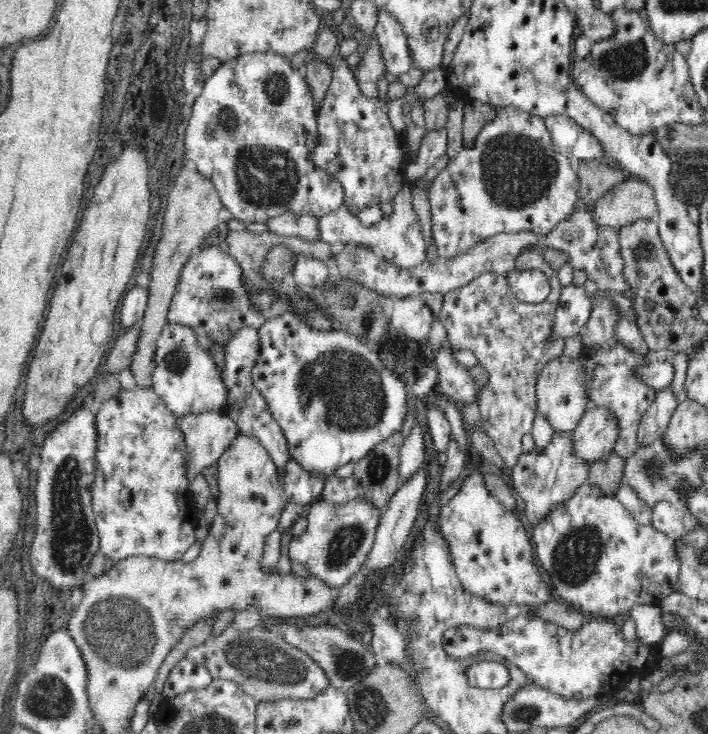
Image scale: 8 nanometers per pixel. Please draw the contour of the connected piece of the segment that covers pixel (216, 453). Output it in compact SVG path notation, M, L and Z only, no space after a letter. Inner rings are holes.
M223 410L184 417L184 430L191 450L192 480L202 474L205 467L217 462L236 432L239 432Z

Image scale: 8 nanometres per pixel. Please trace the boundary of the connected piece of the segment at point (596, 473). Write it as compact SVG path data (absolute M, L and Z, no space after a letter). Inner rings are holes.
M615 449L607 456L594 458L589 463L588 484L604 489L604 492L613 494L614 488L622 481L621 471L624 463Z

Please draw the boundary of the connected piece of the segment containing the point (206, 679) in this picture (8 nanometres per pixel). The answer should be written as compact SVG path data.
M182 659L170 670L162 694L166 697L190 689L200 689L208 686L212 680L214 679L204 665Z

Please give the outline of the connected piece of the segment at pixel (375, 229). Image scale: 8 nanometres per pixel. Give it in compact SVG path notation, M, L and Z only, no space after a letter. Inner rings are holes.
M405 181L398 192L392 196L392 214L385 215L381 220L370 226L365 226L357 215L352 214L345 204L342 204L334 212L320 216L316 220L318 225L319 238L322 242L329 244L333 252L340 253L344 249L356 248L368 249L378 255L391 266L400 270L409 268L410 264L419 263L424 260L424 239L420 233L417 212L413 207L413 192L411 182Z

